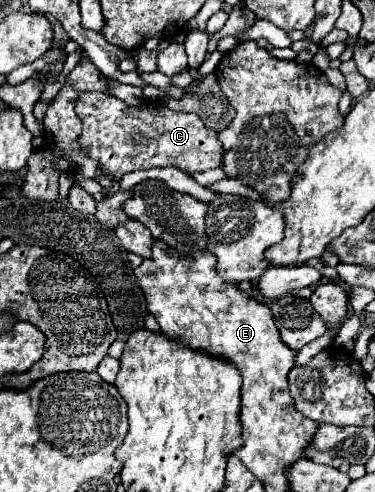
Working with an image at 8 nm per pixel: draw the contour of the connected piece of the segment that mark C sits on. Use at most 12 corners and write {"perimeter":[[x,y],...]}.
{"perimeter":[[83,92],[81,148],[117,180],[223,164],[217,132],[161,102]]}

